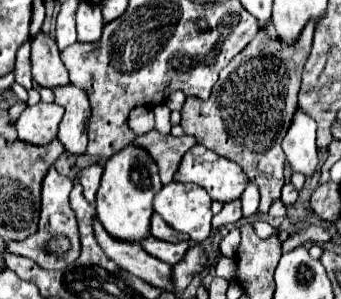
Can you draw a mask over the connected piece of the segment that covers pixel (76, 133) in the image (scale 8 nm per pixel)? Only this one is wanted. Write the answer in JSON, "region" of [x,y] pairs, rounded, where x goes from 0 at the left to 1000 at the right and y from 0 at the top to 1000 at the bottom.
{"region":[[[194,281],[194,294],[152,294],[152,308],[164,321],[164,348],[194,368],[170,428],[170,468],[211,515],[252,508],[252,401],[264,395],[264,341],[252,308],[217,281]]]}

